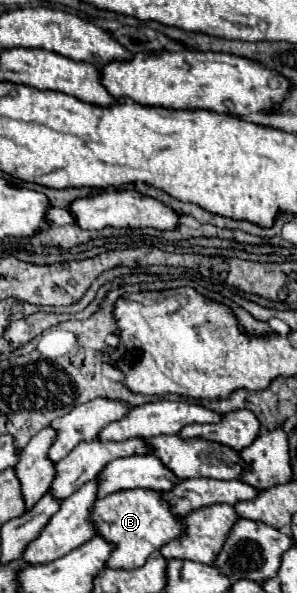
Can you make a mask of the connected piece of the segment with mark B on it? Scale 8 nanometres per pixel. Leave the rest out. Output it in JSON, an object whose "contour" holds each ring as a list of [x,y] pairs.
{"contour":[[[136,488],[108,494],[96,502],[92,518],[100,536],[106,536],[106,540],[118,540],[118,548],[114,550],[114,556],[110,556],[108,568],[140,568],[152,552],[186,534],[182,516],[174,514],[164,492],[156,490]]]}

